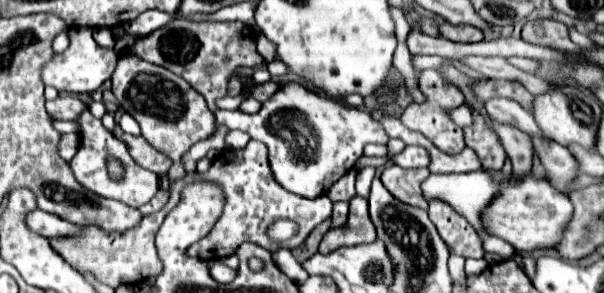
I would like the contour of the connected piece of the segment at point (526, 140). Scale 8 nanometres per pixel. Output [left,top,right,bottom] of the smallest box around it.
[492,122,534,180]

